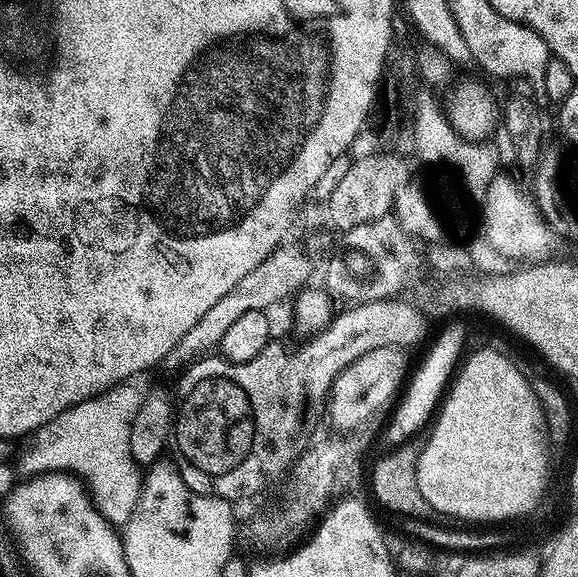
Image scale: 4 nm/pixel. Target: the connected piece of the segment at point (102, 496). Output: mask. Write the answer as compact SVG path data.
M122 382L114 388L107 389L106 392L63 410L54 420L37 429L32 437L33 445L21 456L21 464L26 468L26 473L65 471L80 477L87 487L93 505L114 526L123 526L131 518L139 500L143 481L142 469L131 452L131 428L135 416L139 413L143 392L133 384L136 383Z

